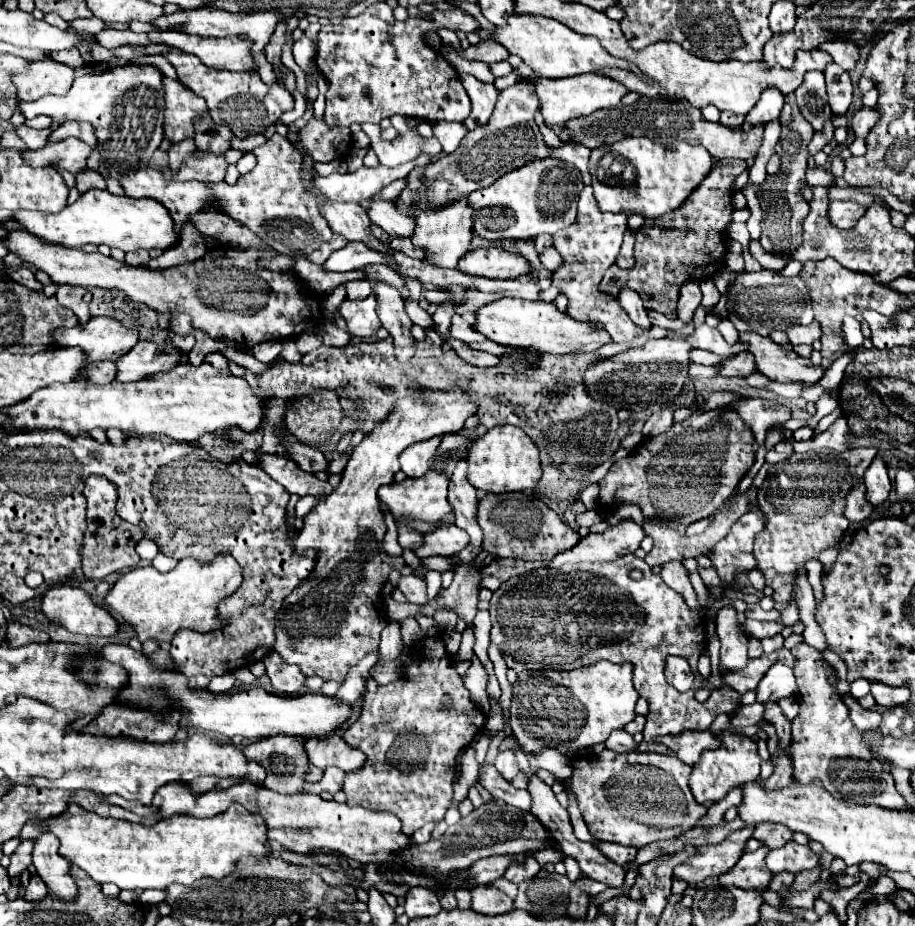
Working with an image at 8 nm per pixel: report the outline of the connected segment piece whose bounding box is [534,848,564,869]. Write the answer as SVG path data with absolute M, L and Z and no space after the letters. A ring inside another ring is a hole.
M549 848L535 853L534 857L538 861L540 868L543 869L546 863L558 862L559 855L564 855L564 854Z

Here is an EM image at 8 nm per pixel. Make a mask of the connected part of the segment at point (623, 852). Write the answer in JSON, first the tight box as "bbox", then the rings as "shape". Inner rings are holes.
{"bbox":[592,840,638,866],"shape":[[[592,840],[592,844],[610,860],[616,862],[618,866],[624,866],[628,860],[632,860],[636,856],[638,850],[630,848],[630,846],[622,846],[622,844],[612,844],[612,842],[602,842],[602,840]]]}

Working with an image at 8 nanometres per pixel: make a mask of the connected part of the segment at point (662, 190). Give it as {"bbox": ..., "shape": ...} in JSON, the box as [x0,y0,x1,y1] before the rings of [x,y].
{"bbox":[588,136,712,218],"shape":[[[626,136],[594,148],[588,172],[602,212],[638,212],[646,218],[654,218],[682,206],[690,190],[706,178],[710,166],[712,156],[704,146],[692,146],[674,138],[664,144],[660,138]]]}

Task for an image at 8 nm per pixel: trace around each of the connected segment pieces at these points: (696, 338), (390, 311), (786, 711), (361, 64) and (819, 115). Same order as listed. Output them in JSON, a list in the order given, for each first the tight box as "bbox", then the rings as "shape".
[{"bbox":[668,324,747,358],"shape":[[[702,324],[696,328],[696,332],[692,336],[682,336],[682,334],[670,334],[668,338],[682,338],[692,342],[694,348],[702,348],[702,350],[710,350],[722,358],[728,358],[730,354],[736,354],[745,351],[747,346],[743,344],[730,345],[722,334],[716,328],[710,328],[708,324]]]},{"bbox":[372,282,414,362],"shape":[[[374,282],[372,292],[378,298],[378,316],[382,320],[382,326],[394,338],[398,362],[410,362],[410,354],[414,354],[414,338],[410,334],[412,322],[404,310],[404,300],[400,292],[386,282]]]},{"bbox":[778,696,798,720],"shape":[[[788,696],[788,698],[782,698],[778,700],[778,706],[782,708],[782,714],[788,718],[788,720],[794,720],[796,714],[798,714],[798,700],[794,696]]]},{"bbox":[316,2,478,124],"shape":[[[376,2],[354,18],[322,26],[316,62],[330,86],[324,112],[326,124],[380,124],[382,118],[394,114],[422,114],[422,120],[430,124],[440,120],[464,122],[470,114],[470,98],[460,76],[424,38],[440,28],[470,34],[478,26],[478,20],[462,10],[434,10],[430,18],[410,16],[398,22],[386,2]]]},{"bbox":[796,70,832,130],"shape":[[[810,70],[804,76],[802,86],[796,90],[796,100],[802,116],[814,126],[814,130],[822,130],[824,120],[832,118],[832,110],[826,100],[824,72]]]}]

